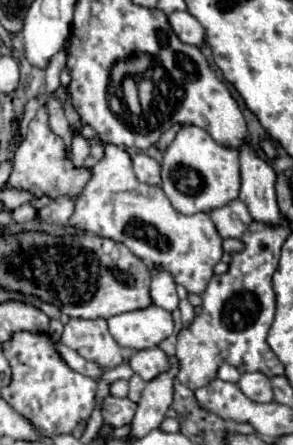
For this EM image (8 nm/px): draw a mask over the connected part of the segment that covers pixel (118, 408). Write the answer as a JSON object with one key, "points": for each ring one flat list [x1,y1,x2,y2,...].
{"points":[[106,396,102,402,102,418,106,426,118,428,126,426,132,422,136,412,136,404,128,398,116,398,116,396]]}

